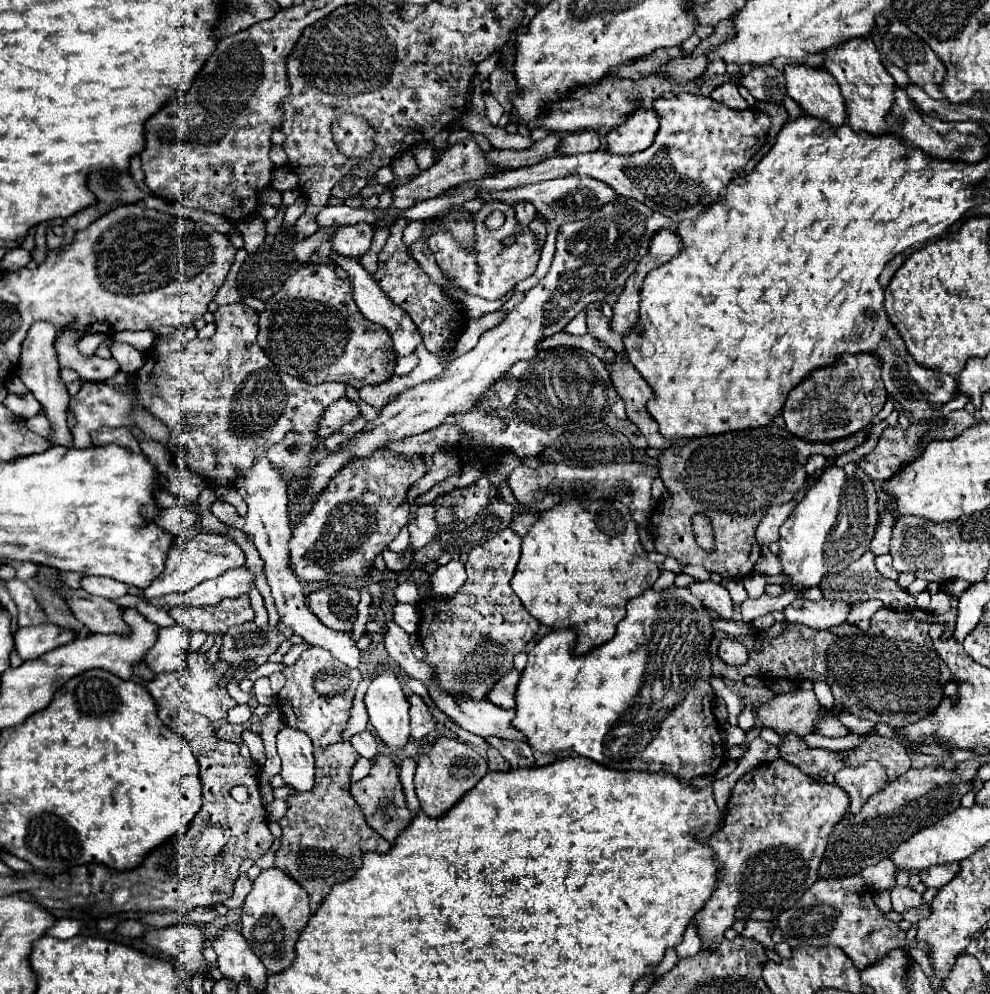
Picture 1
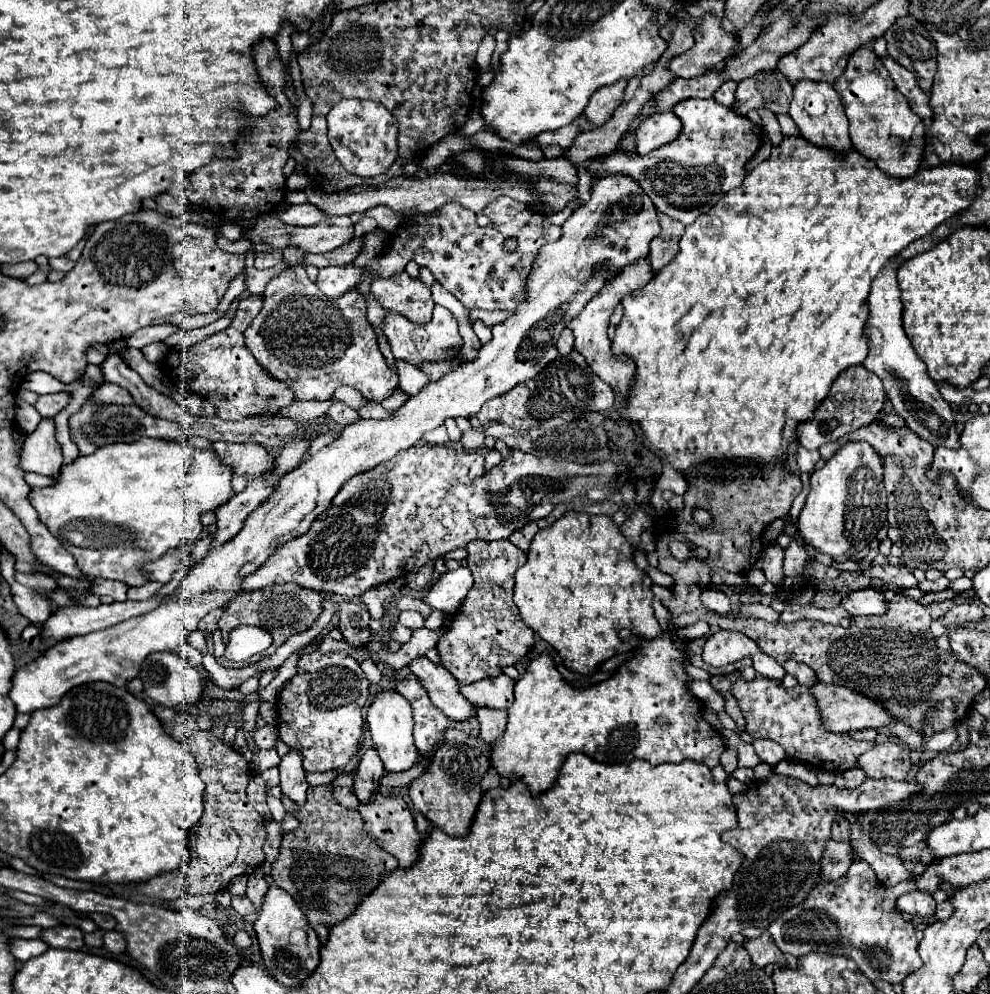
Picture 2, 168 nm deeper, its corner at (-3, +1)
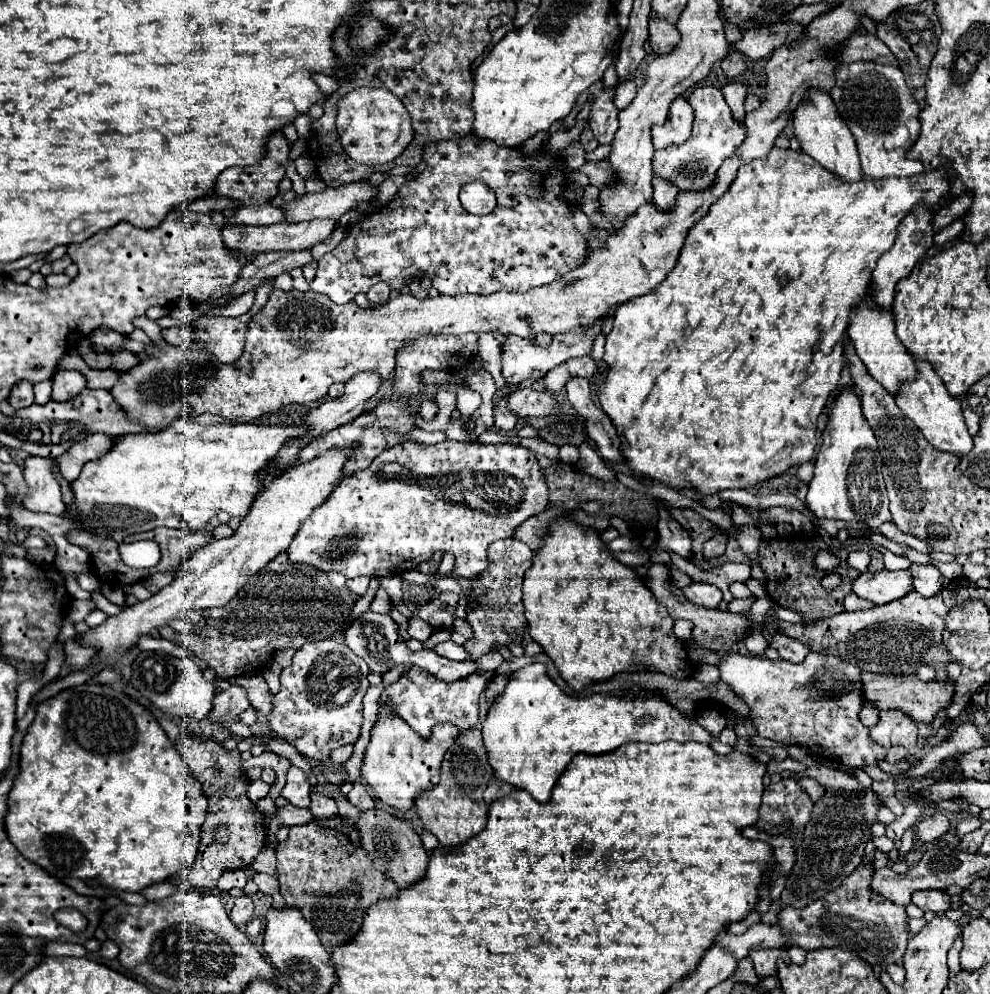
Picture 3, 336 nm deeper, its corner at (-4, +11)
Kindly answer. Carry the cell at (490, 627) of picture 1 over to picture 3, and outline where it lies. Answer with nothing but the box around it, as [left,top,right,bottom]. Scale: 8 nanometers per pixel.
[464,537,532,659]

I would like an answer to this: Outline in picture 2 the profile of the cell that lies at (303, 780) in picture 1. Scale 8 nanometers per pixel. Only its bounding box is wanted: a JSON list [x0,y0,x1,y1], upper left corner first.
[279,749,309,805]

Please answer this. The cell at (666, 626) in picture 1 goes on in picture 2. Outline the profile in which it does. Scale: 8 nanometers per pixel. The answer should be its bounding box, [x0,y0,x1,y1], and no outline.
[489,629,725,795]

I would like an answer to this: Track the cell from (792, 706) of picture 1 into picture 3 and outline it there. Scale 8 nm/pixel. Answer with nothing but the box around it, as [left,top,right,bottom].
[860,673,954,723]

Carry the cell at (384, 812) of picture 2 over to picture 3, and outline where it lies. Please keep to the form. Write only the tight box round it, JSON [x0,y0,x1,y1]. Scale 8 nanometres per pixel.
[356,809,428,889]

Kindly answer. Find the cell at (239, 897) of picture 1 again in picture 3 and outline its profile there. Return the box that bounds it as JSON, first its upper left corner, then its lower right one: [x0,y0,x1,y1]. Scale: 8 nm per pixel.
[230,895,254,927]

